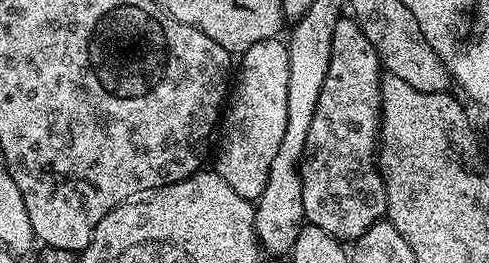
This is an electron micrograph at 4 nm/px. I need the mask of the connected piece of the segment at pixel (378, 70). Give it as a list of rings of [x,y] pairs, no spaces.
[[[352,17],[338,19],[332,33],[328,75],[324,77],[320,99],[316,101],[316,111],[312,113],[312,125],[308,128],[300,170],[306,223],[324,229],[341,241],[359,239],[373,223],[379,222],[386,214],[386,190],[376,158],[378,128],[382,121],[383,74],[384,68],[378,60],[376,49],[372,49],[372,41],[364,37],[358,22]]]

